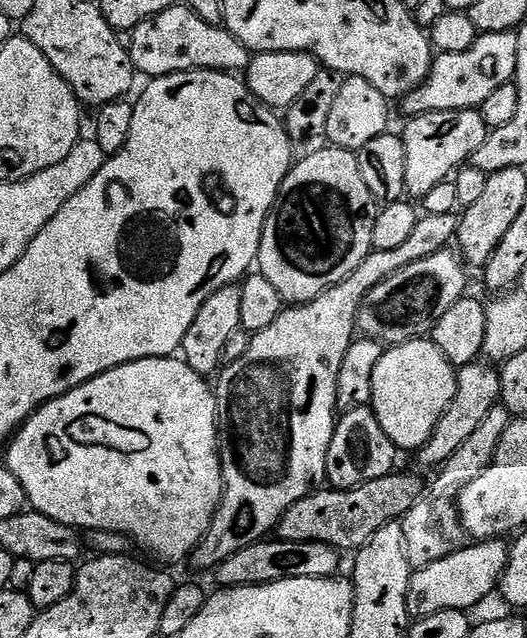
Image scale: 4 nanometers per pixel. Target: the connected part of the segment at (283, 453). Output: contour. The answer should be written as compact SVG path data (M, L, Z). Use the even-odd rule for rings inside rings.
M456 211L434 213L433 215L421 214L416 220L414 229L410 232L410 238L403 245L398 245L398 249L372 250L364 258L362 265L358 265L358 269L354 269L354 273L350 273L350 277L346 277L338 285L327 287L318 297L314 297L314 301L289 306L278 317L278 321L273 321L269 327L252 335L250 349L246 349L246 353L238 361L227 364L219 372L218 378L215 380L217 383L214 383L214 390L216 392L216 428L220 431L220 468L224 474L224 495L220 498L220 508L216 510L216 515L212 519L207 533L205 533L204 538L200 540L196 548L193 549L190 556L190 563L193 563L198 570L211 572L218 565L222 565L222 561L226 561L226 557L234 557L234 553L238 553L238 549L246 549L250 545L269 538L279 528L280 518L286 513L286 509L290 509L298 501L302 501L302 497L312 494L313 491L317 490L318 485L323 484L327 480L326 457L330 449L330 441L334 437L334 429L336 428L338 418L336 405L338 373L342 373L342 357L346 357L346 353L354 341L354 336L357 334L356 318L360 312L360 307L364 303L366 293L370 293L370 289L374 289L374 285L386 281L386 277L398 273L398 269L402 269L414 261L422 261L422 257L430 257L434 253L445 250L455 240L459 224L460 215Z

